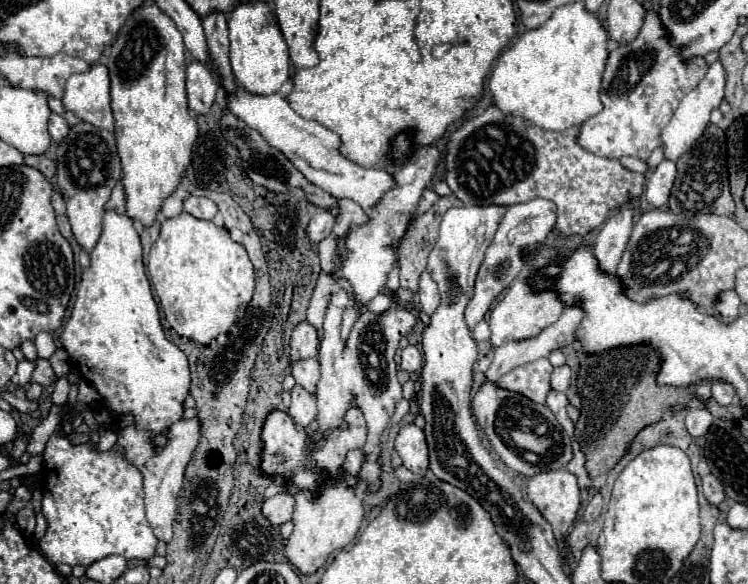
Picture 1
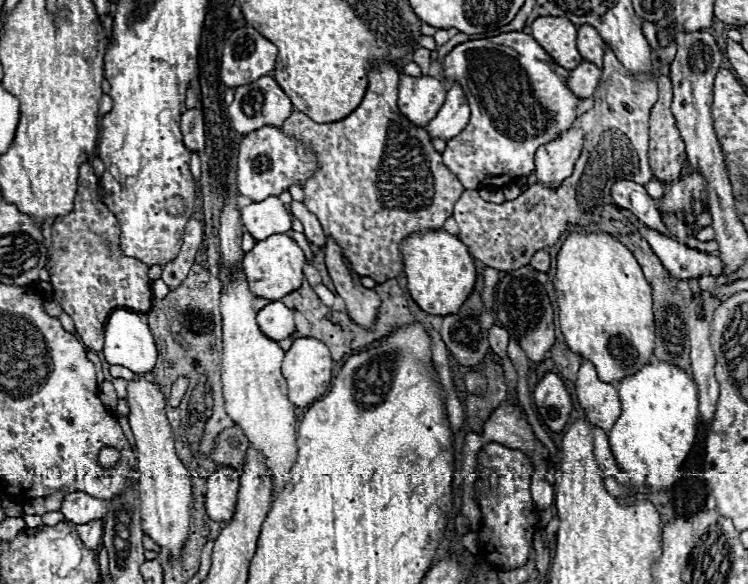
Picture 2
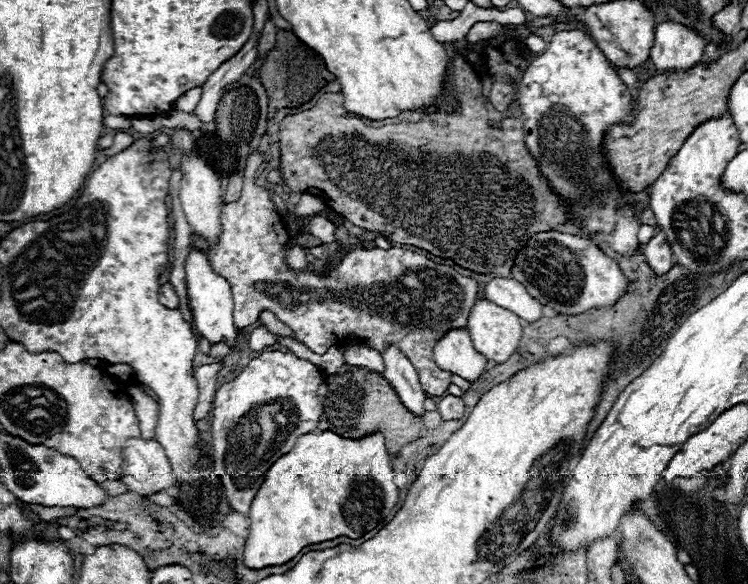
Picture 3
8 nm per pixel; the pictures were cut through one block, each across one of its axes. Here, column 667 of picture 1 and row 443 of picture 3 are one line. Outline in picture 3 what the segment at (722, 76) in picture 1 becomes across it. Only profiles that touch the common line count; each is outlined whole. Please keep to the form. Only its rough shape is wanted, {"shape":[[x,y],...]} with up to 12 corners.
{"shape":[[126,440],[122,450],[128,490],[142,496],[174,484],[158,442]]}

